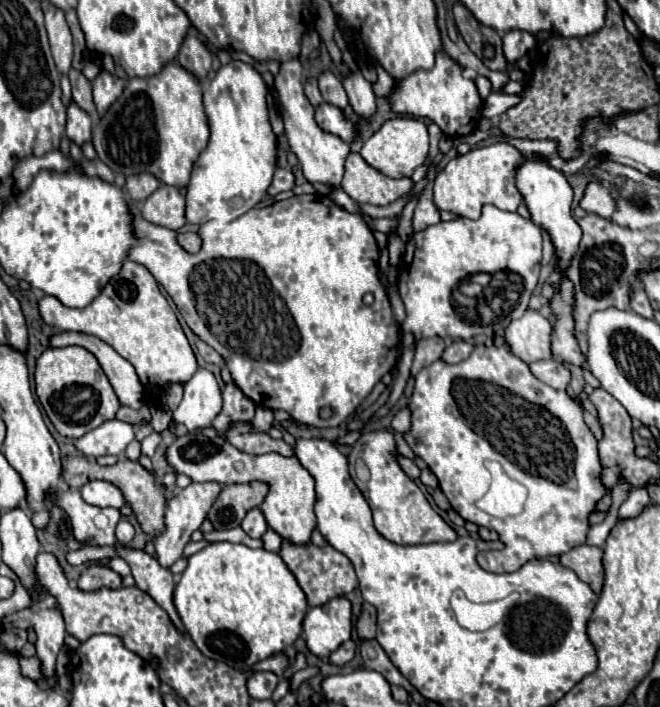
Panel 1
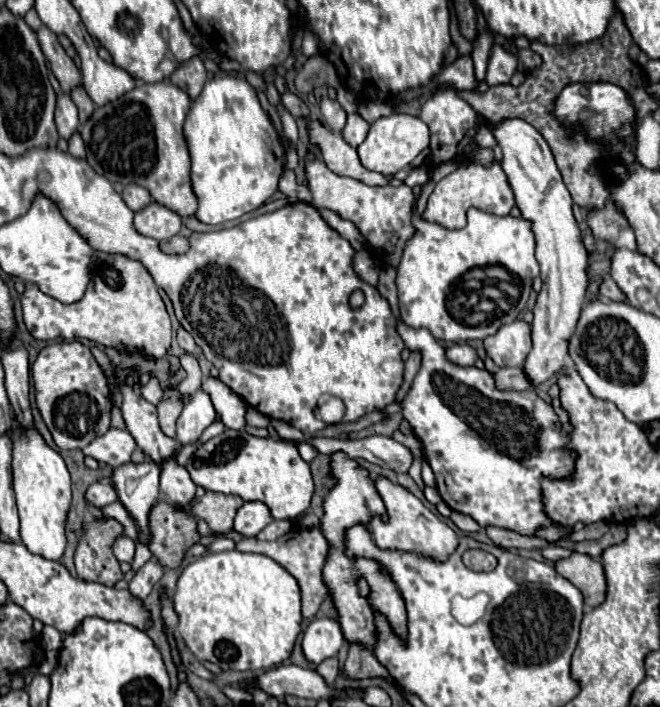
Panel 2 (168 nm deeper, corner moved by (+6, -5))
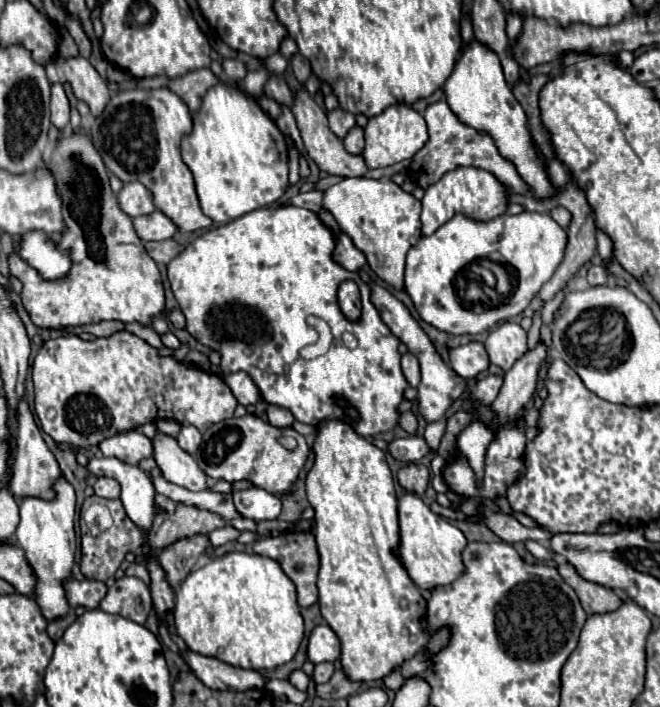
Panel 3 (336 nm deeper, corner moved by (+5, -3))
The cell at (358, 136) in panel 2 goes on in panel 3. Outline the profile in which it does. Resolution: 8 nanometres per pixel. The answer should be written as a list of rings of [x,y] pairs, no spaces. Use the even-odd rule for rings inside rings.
[[[355,125],[355,127],[347,133],[347,137],[343,139],[343,143],[345,143],[345,149],[347,149],[349,153],[359,155],[359,153],[363,151],[363,129]]]

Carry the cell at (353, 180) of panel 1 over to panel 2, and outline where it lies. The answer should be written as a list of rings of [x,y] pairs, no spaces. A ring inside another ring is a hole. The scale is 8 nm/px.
[[[320,121],[308,123],[308,139],[332,173],[358,179],[366,185],[388,185],[388,179],[382,173],[368,171],[360,163],[356,149],[352,149],[340,135],[324,127]]]

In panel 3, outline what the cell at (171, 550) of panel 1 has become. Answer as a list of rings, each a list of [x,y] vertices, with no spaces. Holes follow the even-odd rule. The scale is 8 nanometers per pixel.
[[[123,577],[115,581],[115,585],[109,587],[101,609],[105,613],[117,613],[143,625],[153,609],[147,583],[143,583],[139,577]]]

